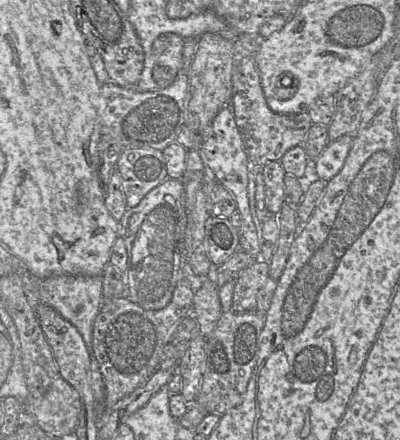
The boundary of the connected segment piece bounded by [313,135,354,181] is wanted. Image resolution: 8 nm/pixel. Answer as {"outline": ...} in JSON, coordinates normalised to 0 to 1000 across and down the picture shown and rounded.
{"outline":[[[860,307],[820,325],[788,366],[788,398],[783,405],[823,411],[850,391],[883,332],[883,309]]]}

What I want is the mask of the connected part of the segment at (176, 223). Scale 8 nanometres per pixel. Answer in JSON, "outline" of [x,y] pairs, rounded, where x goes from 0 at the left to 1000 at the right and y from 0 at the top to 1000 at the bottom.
{"outline":[[[415,405],[333,473],[320,473],[300,502],[300,536],[315,552],[320,607],[308,618],[315,673],[363,705],[400,705],[428,682],[460,620],[465,484],[460,420],[450,407]]]}

